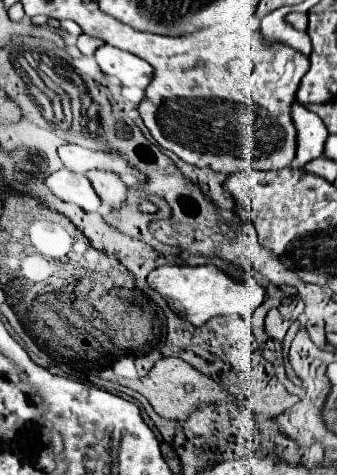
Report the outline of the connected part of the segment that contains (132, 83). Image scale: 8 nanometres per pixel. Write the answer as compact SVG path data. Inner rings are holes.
M104 45L96 51L96 61L108 77L120 79L124 87L146 89L146 85L150 85L150 77L154 75L154 67L148 65L148 61L110 45Z

